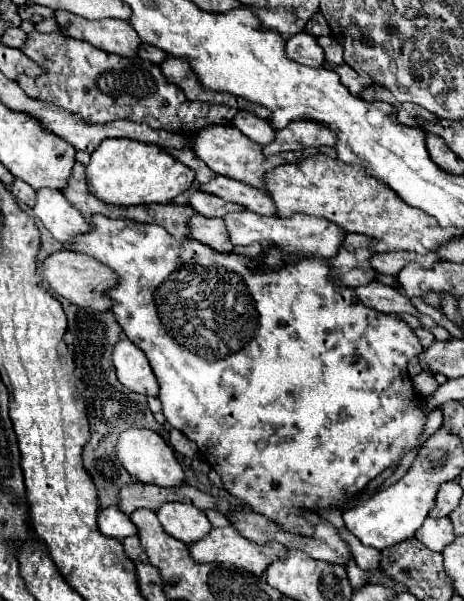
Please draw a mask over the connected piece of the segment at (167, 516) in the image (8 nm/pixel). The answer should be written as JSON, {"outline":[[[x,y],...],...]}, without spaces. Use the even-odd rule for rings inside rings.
{"outline":[[[164,503],[156,515],[164,531],[186,545],[202,539],[212,529],[204,511],[190,503]]]}

